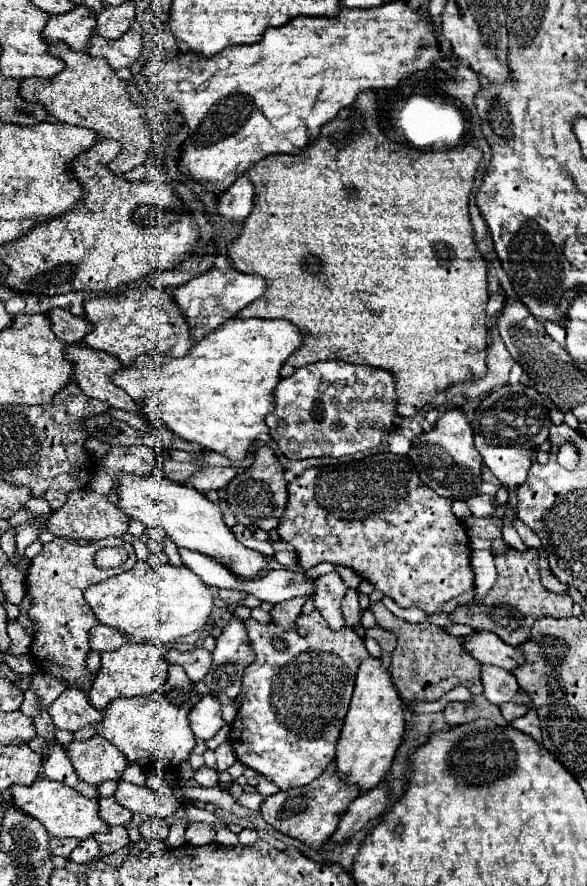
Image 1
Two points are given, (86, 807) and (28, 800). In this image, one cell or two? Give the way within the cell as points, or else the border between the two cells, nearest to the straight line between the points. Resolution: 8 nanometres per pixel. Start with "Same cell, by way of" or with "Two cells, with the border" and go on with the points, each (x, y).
Same cell, by way of (59, 798)

